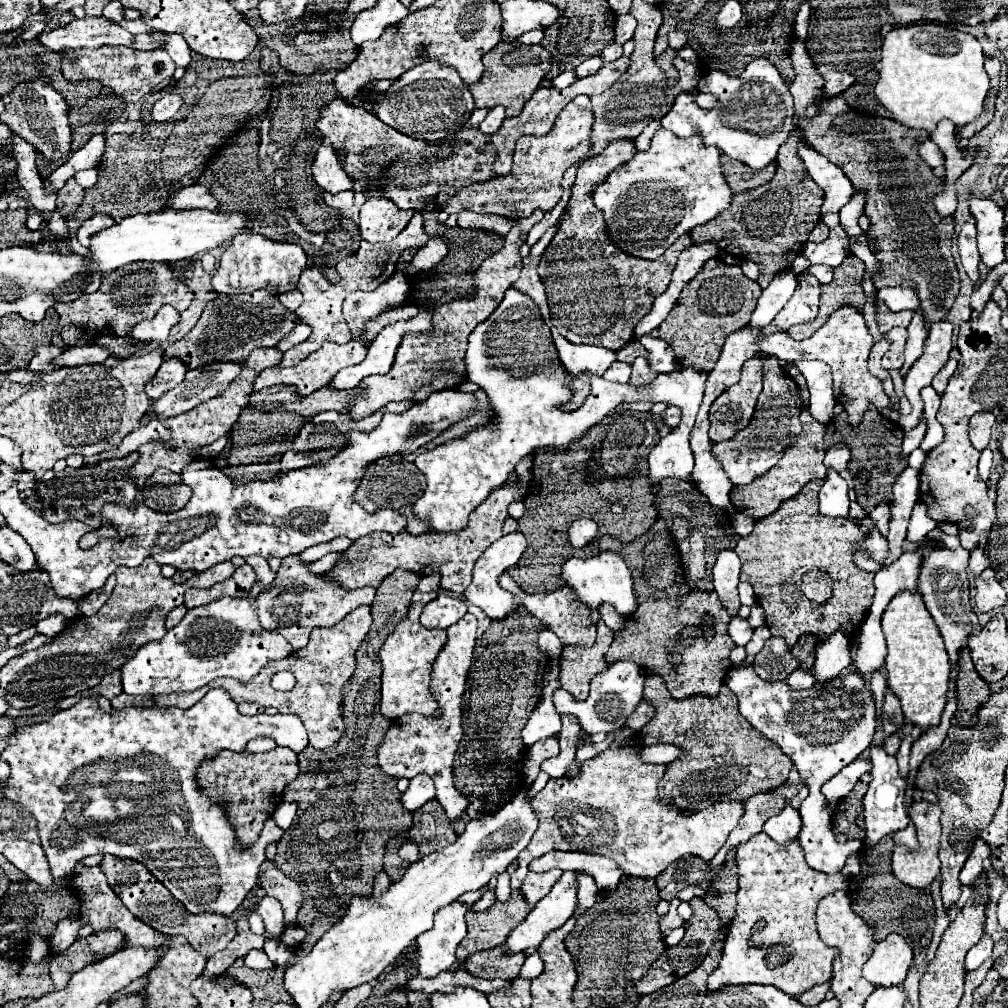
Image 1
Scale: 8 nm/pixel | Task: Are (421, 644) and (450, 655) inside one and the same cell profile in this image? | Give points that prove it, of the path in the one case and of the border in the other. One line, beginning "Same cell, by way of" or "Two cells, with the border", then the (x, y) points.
Two cells, with the border (395, 720), (409, 714), (420, 714), (423, 716), (438, 714), (438, 704), (432, 695), (430, 681), (434, 661), (447, 641), (446, 630)

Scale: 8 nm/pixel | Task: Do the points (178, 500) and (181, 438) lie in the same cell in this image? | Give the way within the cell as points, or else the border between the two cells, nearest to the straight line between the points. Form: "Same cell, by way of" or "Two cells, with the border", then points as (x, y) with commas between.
Two cells, with the border (140, 489), (143, 487), (146, 479), (154, 471), (159, 470), (159, 468), (165, 468), (165, 470), (180, 474)

